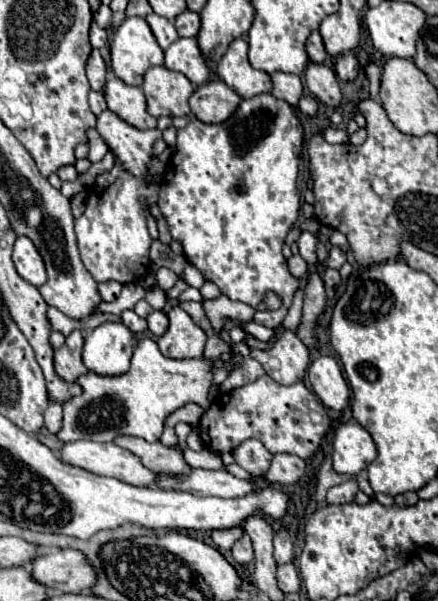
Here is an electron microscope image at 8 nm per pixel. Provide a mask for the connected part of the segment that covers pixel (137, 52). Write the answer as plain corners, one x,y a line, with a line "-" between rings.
126,18
114,32
112,70
130,86
140,86
148,68
164,64
164,52
158,46
148,22
144,18

